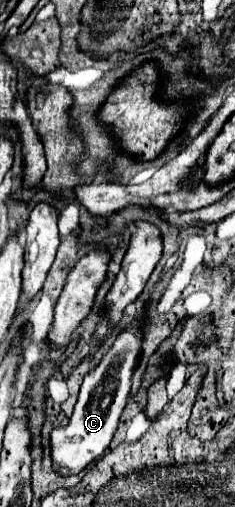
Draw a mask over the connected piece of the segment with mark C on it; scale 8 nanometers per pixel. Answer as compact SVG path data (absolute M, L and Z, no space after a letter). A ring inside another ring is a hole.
M146 311L132 319L126 329L122 329L114 341L114 345L104 353L102 361L86 373L84 383L80 387L78 403L74 407L72 419L68 427L56 427L50 435L52 443L52 463L56 465L56 471L66 475L66 473L80 473L86 469L96 457L100 457L106 447L110 445L118 423L120 415L128 403L130 389L132 389L132 375L138 365L138 357L142 353L142 341L144 341L144 325L146 325Z

